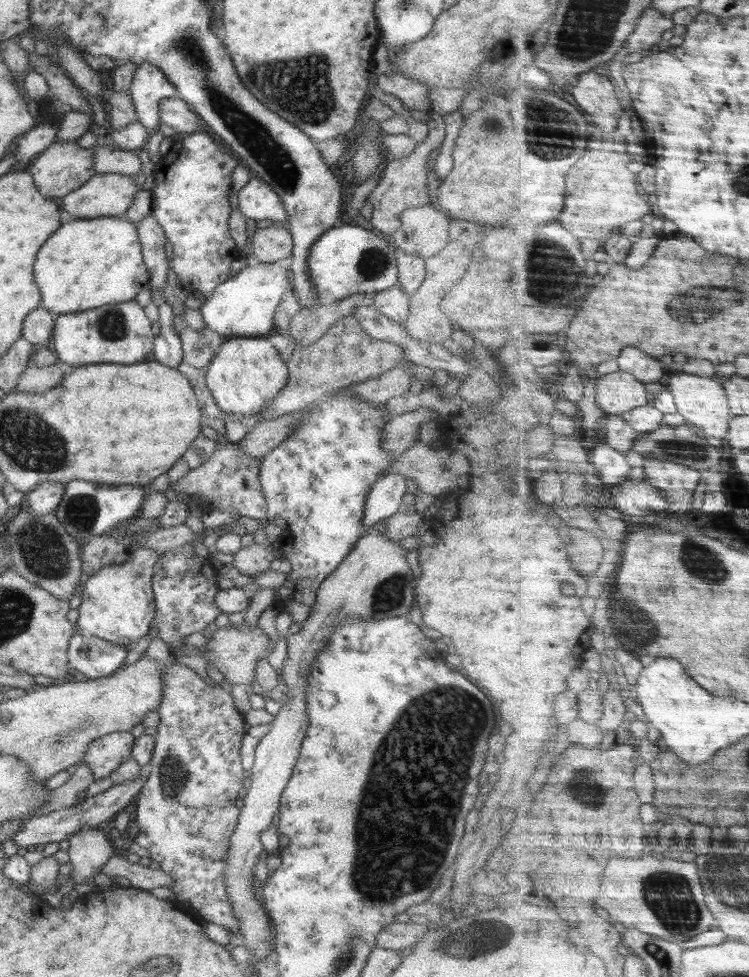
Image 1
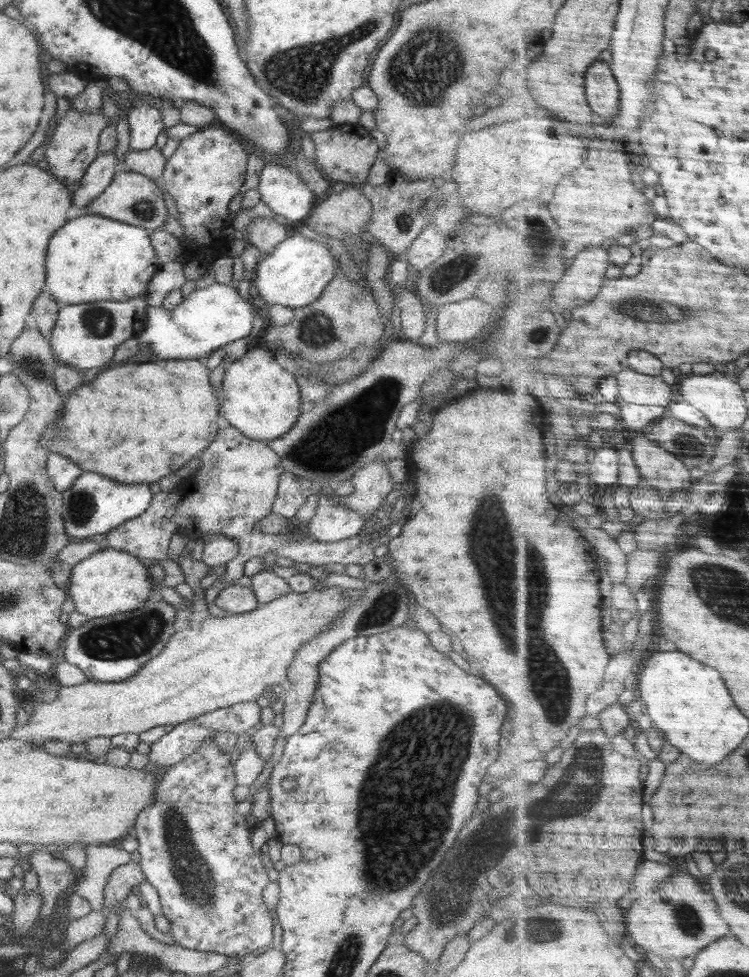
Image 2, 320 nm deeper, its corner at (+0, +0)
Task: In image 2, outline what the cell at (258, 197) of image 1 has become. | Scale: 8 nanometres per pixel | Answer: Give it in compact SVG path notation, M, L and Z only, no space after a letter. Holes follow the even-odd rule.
M267 160L257 189L272 213L284 216L292 227L304 223L313 210L315 194L298 173L280 161Z

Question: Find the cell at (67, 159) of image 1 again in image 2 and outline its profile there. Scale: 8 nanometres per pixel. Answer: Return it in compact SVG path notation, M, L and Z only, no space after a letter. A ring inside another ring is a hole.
M71 106L66 114L57 120L56 130L46 145L45 159L50 166L48 172L60 180L63 185L78 184L86 169L100 154L98 147L102 130L111 123L115 124L115 121L116 119L105 117L102 110L81 114L81 112L75 112Z

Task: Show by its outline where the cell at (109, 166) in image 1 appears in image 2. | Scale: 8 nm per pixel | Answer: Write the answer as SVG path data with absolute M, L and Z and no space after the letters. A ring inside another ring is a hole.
M155 146L148 150L129 150L124 162L118 164L118 171L143 174L155 182L161 181L166 164L162 151Z

